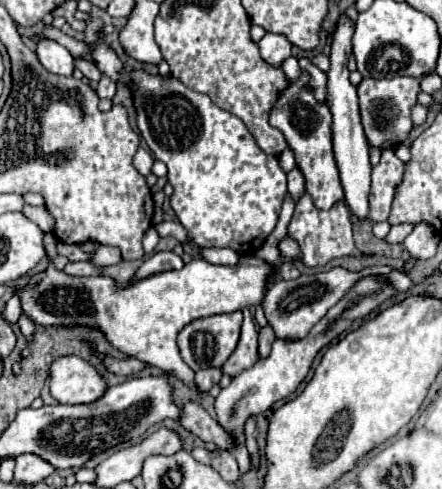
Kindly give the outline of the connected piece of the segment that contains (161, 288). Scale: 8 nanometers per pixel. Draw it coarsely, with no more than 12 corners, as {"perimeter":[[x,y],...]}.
{"perimeter":[[190,261],[116,287],[48,265],[34,323],[100,327],[198,389],[176,335],[260,305],[274,265]]}

